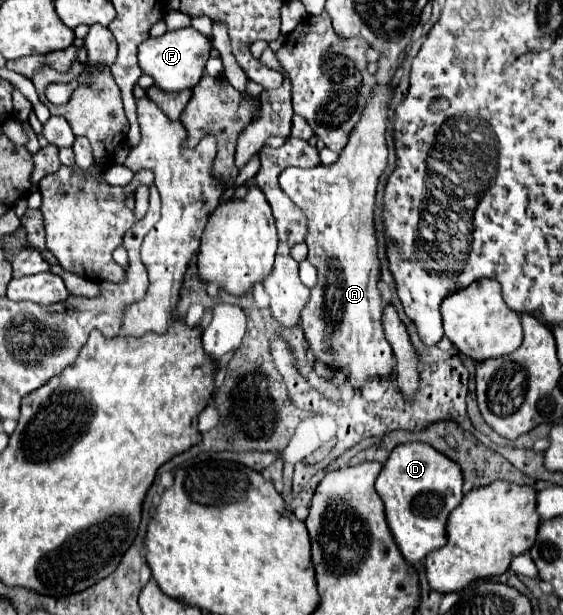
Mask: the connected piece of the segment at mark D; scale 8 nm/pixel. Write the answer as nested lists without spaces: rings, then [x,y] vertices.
[[[400,444],[386,460],[376,480],[376,490],[384,502],[392,538],[406,562],[420,562],[426,554],[444,546],[446,518],[462,502],[460,466],[450,462],[450,458],[444,458],[444,454],[428,444]]]

